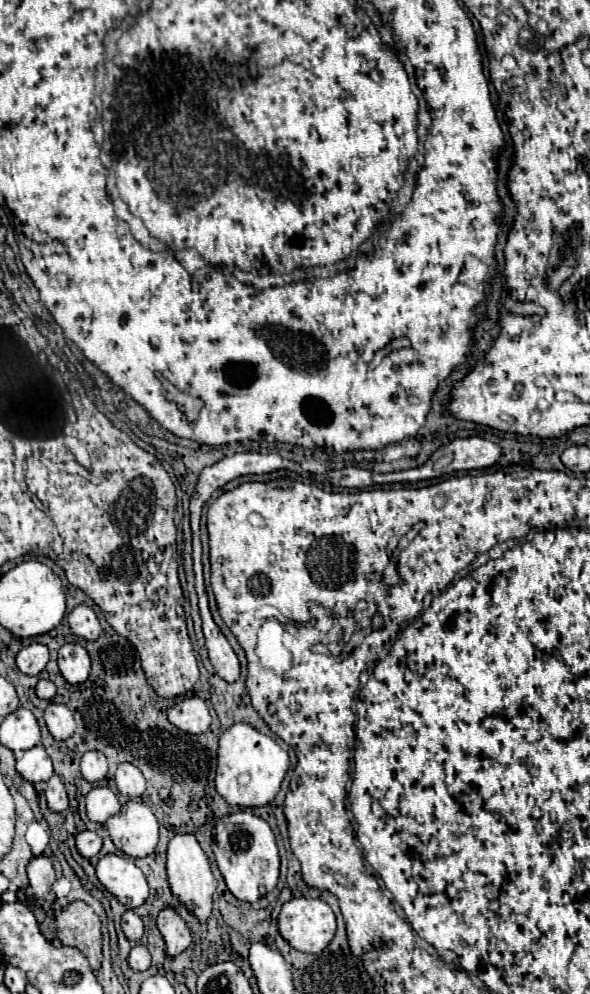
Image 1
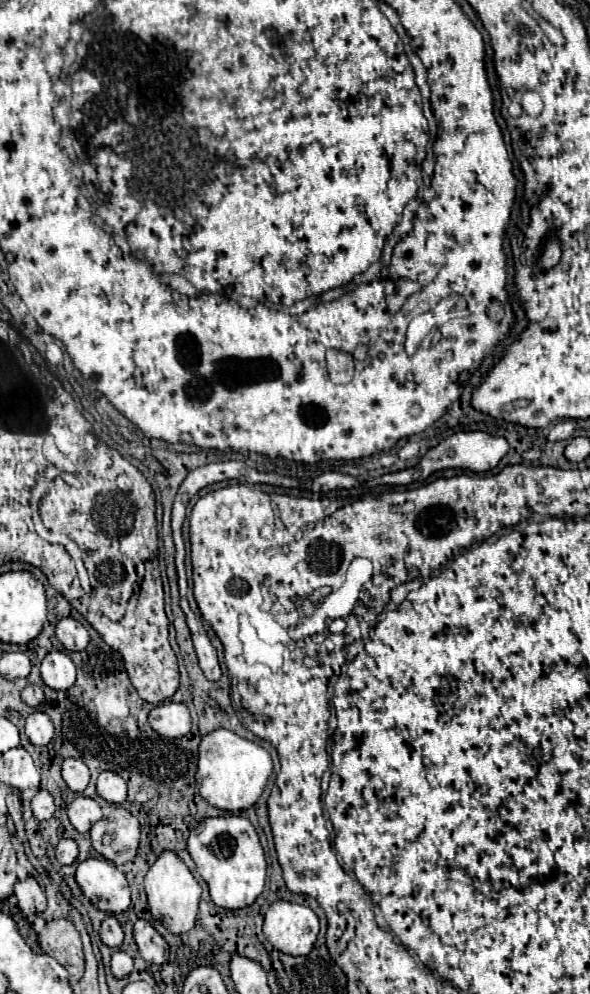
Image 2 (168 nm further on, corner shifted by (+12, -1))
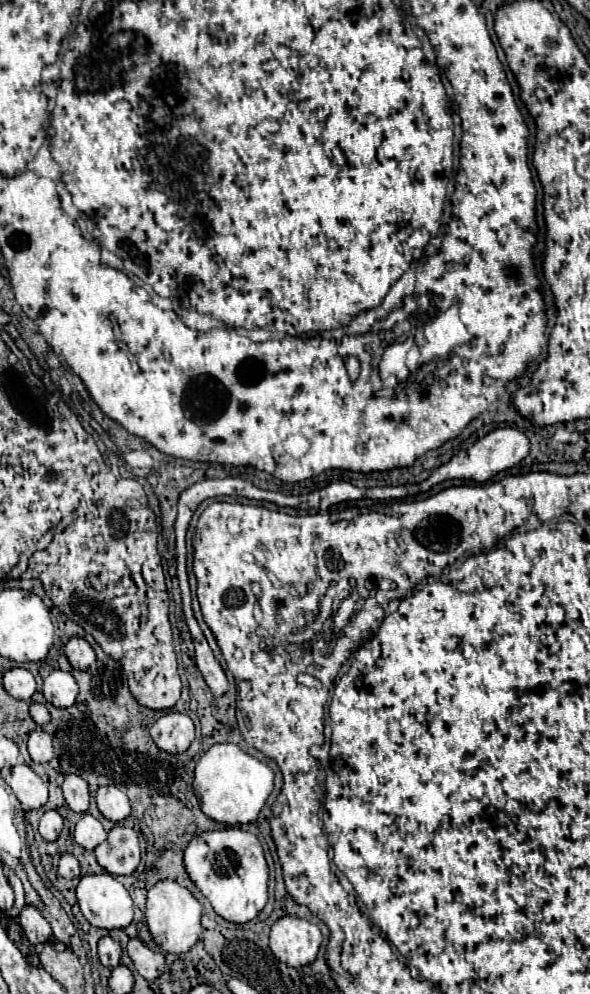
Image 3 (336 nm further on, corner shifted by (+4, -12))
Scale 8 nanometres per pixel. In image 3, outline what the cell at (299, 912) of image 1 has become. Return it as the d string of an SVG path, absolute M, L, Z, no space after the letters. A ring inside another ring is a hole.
M283 916L271 926L271 952L287 966L301 968L315 962L321 944L323 934L309 920Z

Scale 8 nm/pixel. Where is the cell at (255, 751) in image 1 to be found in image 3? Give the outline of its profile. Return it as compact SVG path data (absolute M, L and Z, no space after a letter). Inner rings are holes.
M213 744L197 762L193 788L207 818L235 826L255 822L273 792L273 770L259 758L243 752L237 744Z

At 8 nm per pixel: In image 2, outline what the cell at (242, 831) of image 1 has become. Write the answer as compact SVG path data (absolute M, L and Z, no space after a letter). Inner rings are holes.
M239 815L203 819L191 829L187 851L195 861L197 873L207 881L215 905L223 909L243 909L263 893L267 863L257 831L249 819Z

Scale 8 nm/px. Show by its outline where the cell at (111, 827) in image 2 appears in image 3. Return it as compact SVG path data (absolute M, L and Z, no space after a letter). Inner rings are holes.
M117 824L109 830L107 840L95 848L95 856L99 866L103 866L109 874L133 874L141 860L137 832L129 826Z

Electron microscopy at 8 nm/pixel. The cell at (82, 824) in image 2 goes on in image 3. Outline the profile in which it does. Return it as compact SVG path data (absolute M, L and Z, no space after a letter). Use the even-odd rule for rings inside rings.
M89 812L77 822L75 826L75 840L79 846L83 846L85 850L93 850L97 844L101 844L107 838L105 828L101 826L101 822L91 816Z

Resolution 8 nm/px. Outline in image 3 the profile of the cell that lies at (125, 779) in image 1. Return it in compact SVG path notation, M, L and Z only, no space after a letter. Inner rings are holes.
M101 786L97 790L97 806L101 810L101 814L107 820L113 822L121 822L131 814L131 806L129 806L129 798L123 790L119 790L117 786Z

